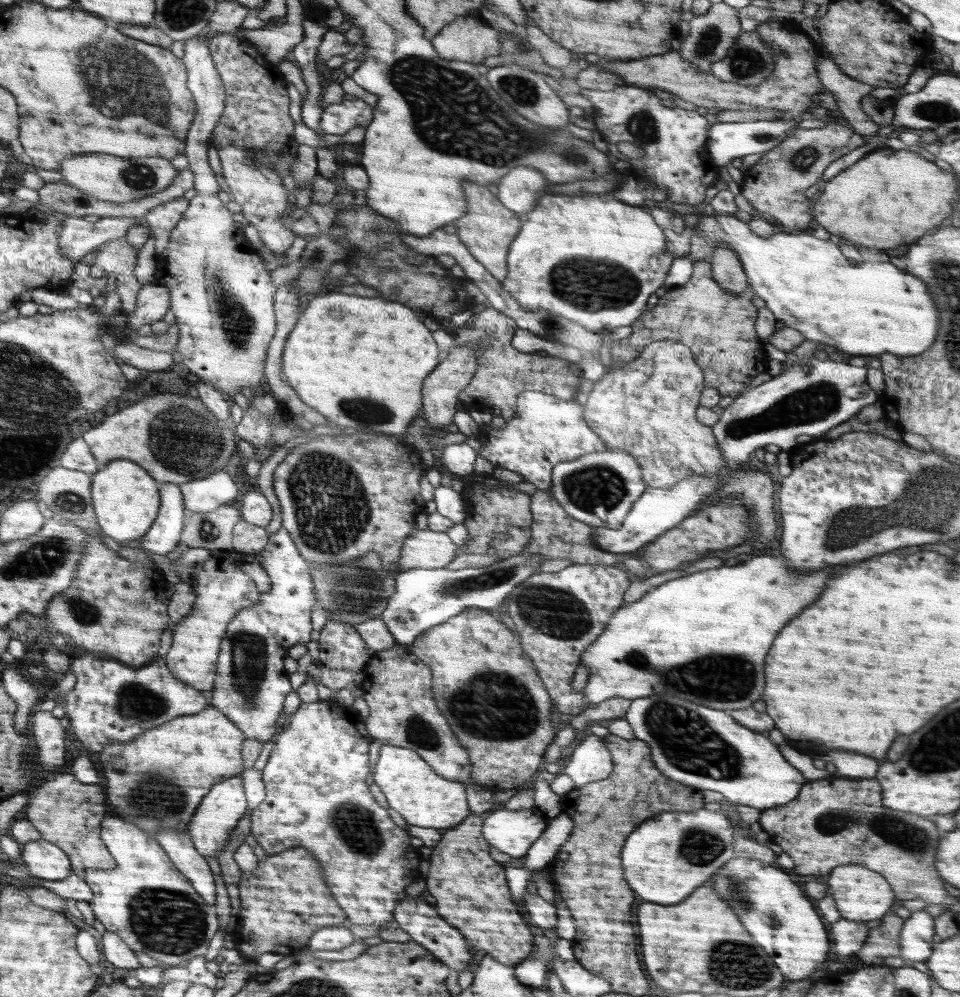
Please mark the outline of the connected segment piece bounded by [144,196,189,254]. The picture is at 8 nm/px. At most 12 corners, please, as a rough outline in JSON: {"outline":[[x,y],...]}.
{"outline":[[182,196],[153,208],[144,222],[157,254],[188,208]]}

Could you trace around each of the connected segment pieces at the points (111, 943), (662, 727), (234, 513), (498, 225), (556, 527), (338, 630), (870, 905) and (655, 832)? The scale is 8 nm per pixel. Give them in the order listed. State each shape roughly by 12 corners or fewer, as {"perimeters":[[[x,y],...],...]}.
{"perimeters":[[[118,934],[103,935],[106,960],[119,979],[140,967],[134,951]],[[654,694],[624,719],[664,776],[760,811],[806,778],[727,711]],[[233,505],[186,516],[189,548],[231,548],[240,511]],[[463,182],[458,238],[496,279],[521,223],[486,186]],[[550,491],[531,495],[531,539],[522,556],[619,566],[593,526]],[[330,621],[320,631],[326,668],[361,672],[370,660],[353,627]],[[862,865],[825,877],[842,918],[881,919],[894,909],[888,881]],[[720,812],[664,813],[621,847],[624,878],[676,904],[734,857]]]}

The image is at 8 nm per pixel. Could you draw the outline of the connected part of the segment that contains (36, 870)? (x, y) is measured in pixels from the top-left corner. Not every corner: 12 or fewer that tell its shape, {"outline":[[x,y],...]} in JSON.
{"outline":[[40,839],[21,846],[36,879],[62,880],[72,863],[59,846]]}

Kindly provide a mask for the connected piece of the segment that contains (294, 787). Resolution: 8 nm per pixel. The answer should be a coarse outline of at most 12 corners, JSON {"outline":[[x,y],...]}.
{"outline":[[300,703],[250,833],[388,927],[420,849],[368,790],[352,708]]}

